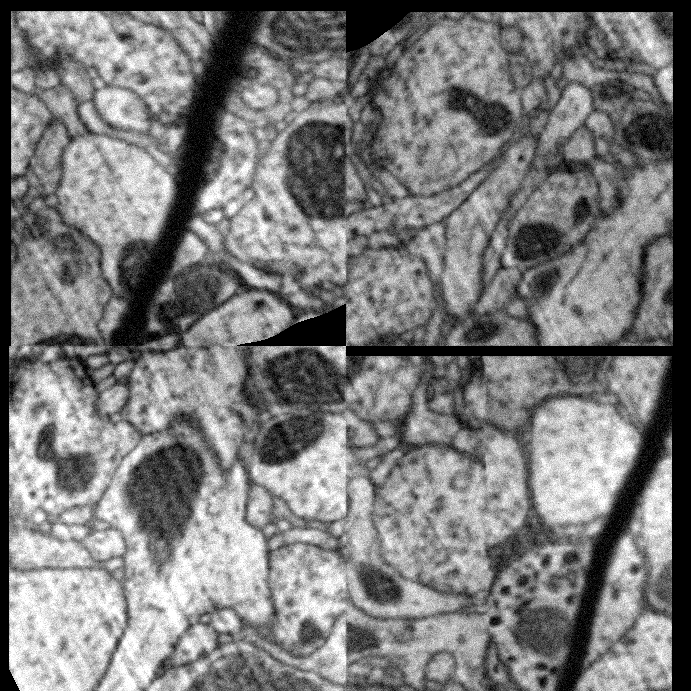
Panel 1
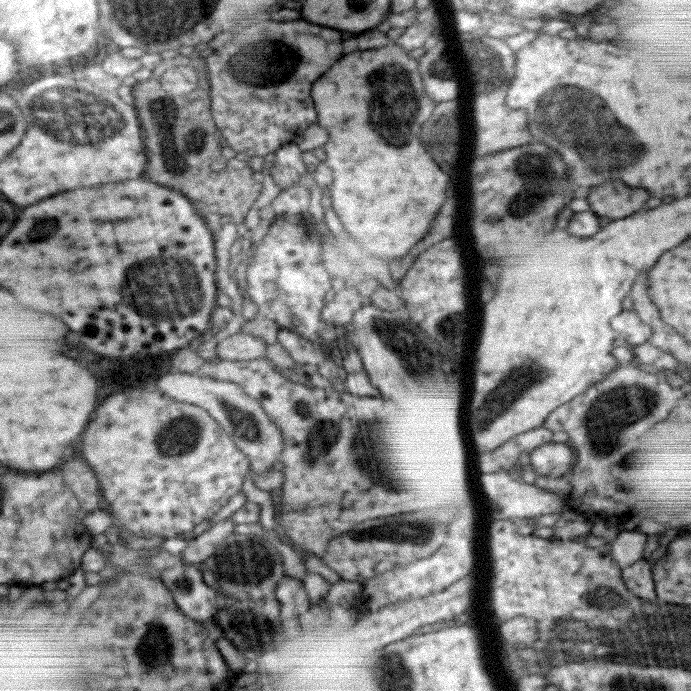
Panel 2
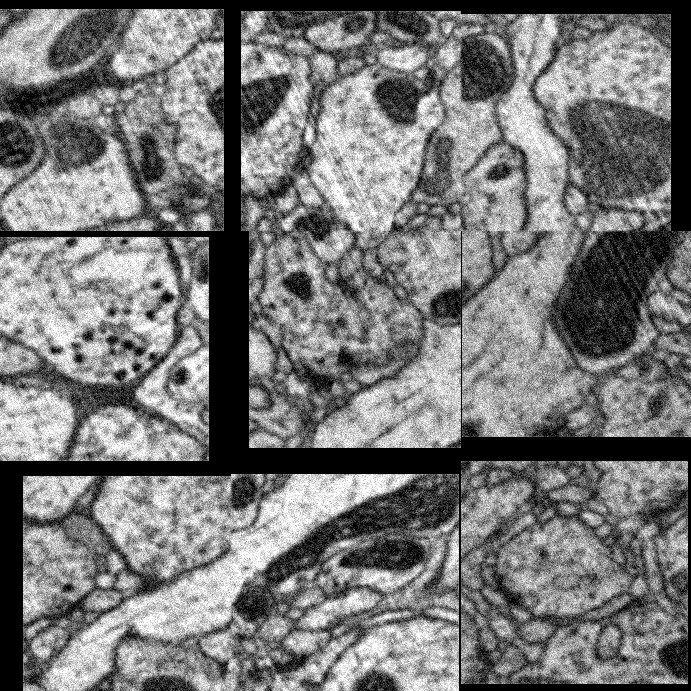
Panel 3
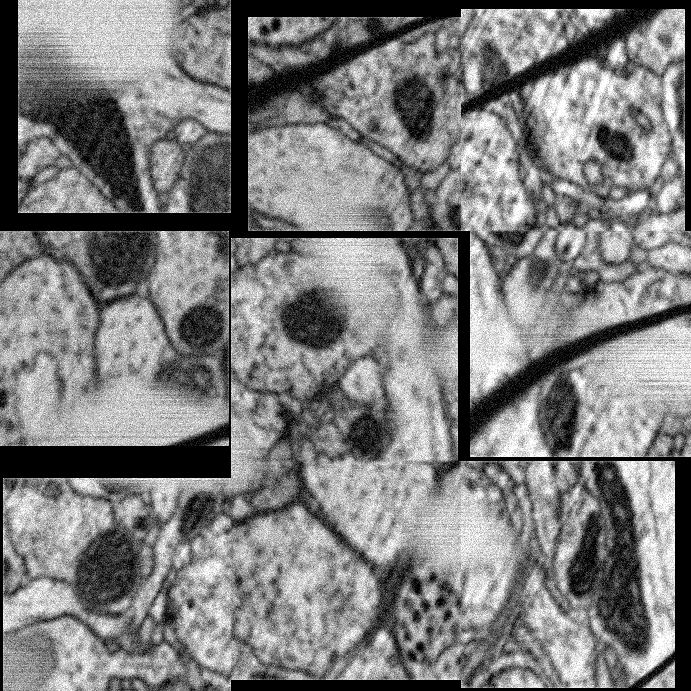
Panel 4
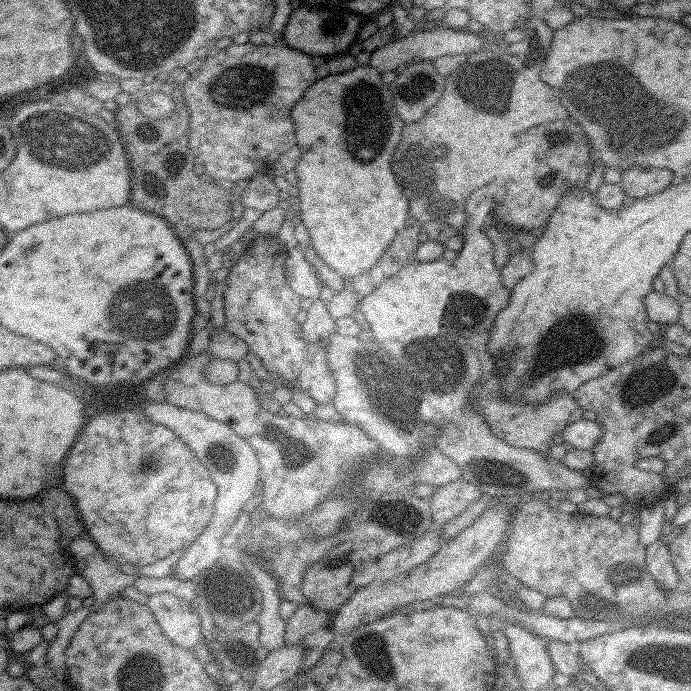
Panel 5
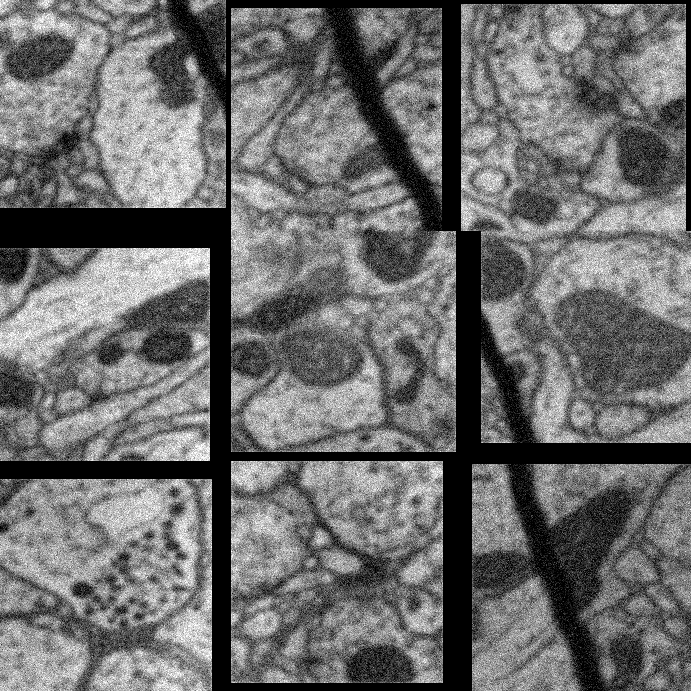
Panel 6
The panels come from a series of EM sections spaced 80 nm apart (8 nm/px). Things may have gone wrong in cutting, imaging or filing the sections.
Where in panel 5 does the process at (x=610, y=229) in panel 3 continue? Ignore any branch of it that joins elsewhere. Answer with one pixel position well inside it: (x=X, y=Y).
(x=639, y=182)

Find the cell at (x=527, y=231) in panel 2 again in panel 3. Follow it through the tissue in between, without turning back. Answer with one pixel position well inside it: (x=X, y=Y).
(x=489, y=200)

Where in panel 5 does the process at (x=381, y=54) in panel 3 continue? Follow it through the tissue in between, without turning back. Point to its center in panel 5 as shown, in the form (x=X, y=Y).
(x=419, y=45)

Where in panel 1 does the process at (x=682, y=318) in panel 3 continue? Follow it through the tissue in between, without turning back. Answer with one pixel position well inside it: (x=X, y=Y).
(x=102, y=544)

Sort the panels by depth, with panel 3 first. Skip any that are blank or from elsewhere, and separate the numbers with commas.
3, 4, 6, 1, 5, 2

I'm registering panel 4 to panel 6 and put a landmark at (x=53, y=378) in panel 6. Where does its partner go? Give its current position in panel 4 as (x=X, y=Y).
(x=591, y=465)

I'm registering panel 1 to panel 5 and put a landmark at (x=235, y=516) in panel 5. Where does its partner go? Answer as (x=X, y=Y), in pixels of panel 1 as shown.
(x=350, y=549)

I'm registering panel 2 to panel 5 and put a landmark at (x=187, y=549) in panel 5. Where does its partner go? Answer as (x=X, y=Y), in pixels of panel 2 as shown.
(x=208, y=525)

